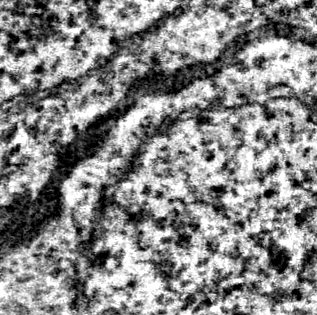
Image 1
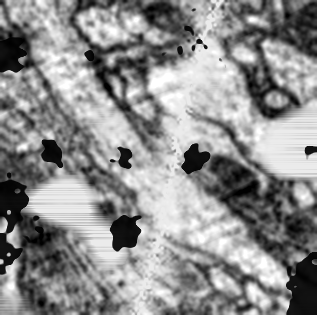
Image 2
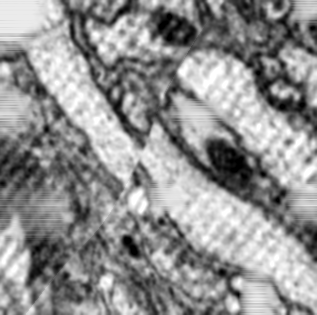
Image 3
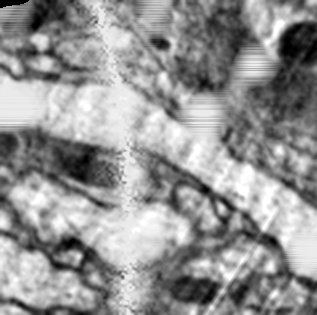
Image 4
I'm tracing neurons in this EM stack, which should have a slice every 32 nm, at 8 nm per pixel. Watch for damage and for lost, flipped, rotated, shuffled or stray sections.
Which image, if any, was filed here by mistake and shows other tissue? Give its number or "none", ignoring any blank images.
1

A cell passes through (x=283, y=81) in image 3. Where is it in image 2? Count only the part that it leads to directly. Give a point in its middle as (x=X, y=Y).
(x=277, y=100)

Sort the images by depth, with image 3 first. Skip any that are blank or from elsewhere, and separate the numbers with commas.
3, 4, 2

